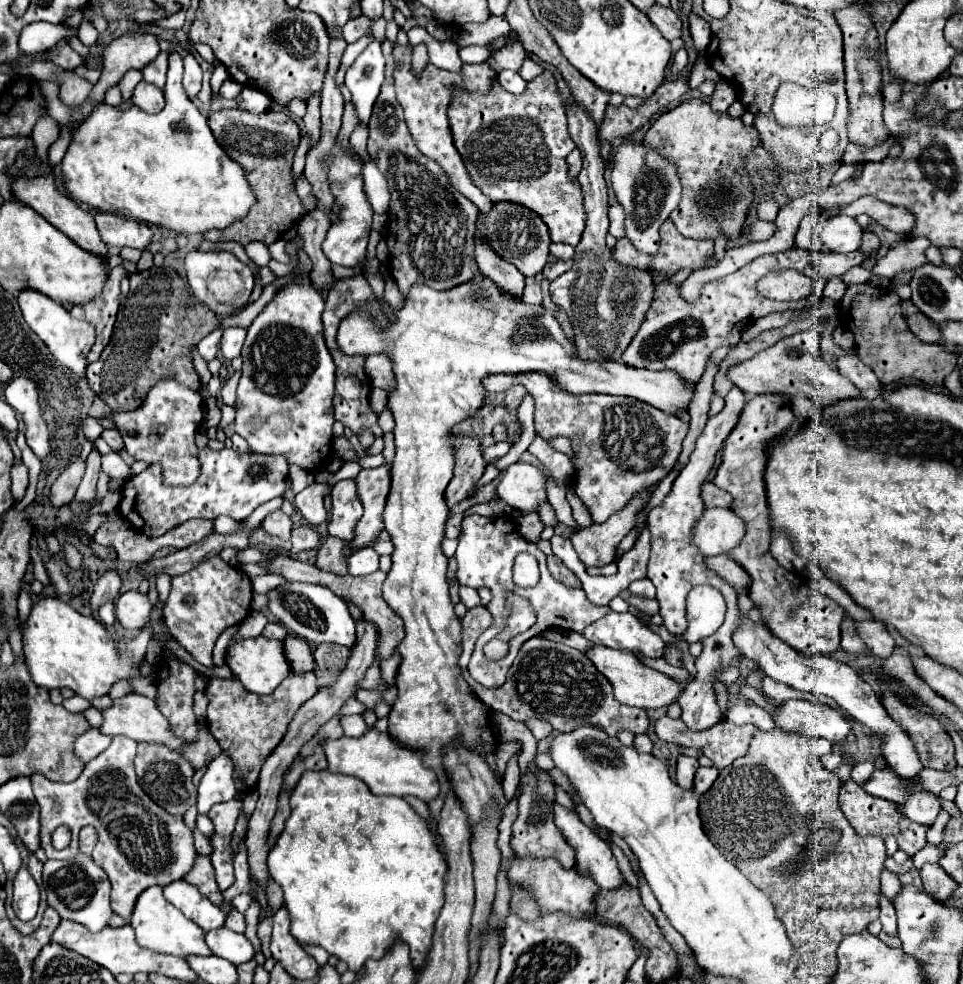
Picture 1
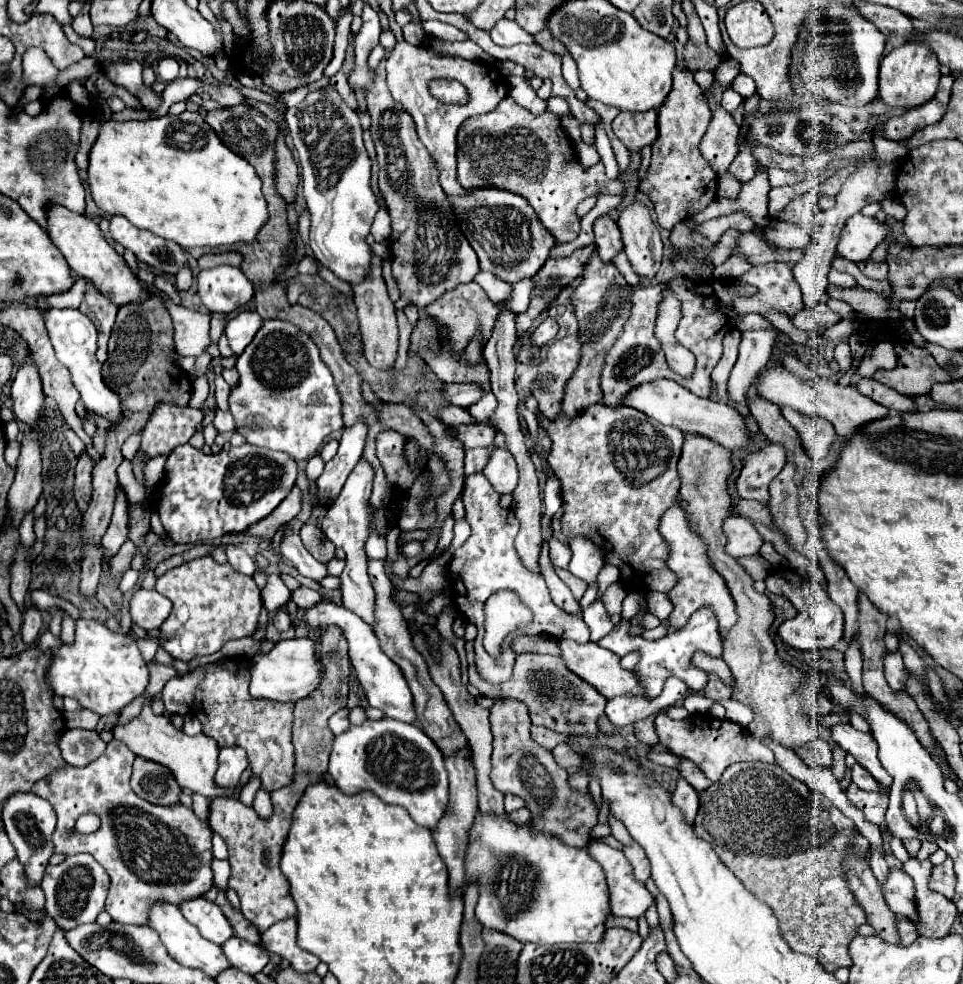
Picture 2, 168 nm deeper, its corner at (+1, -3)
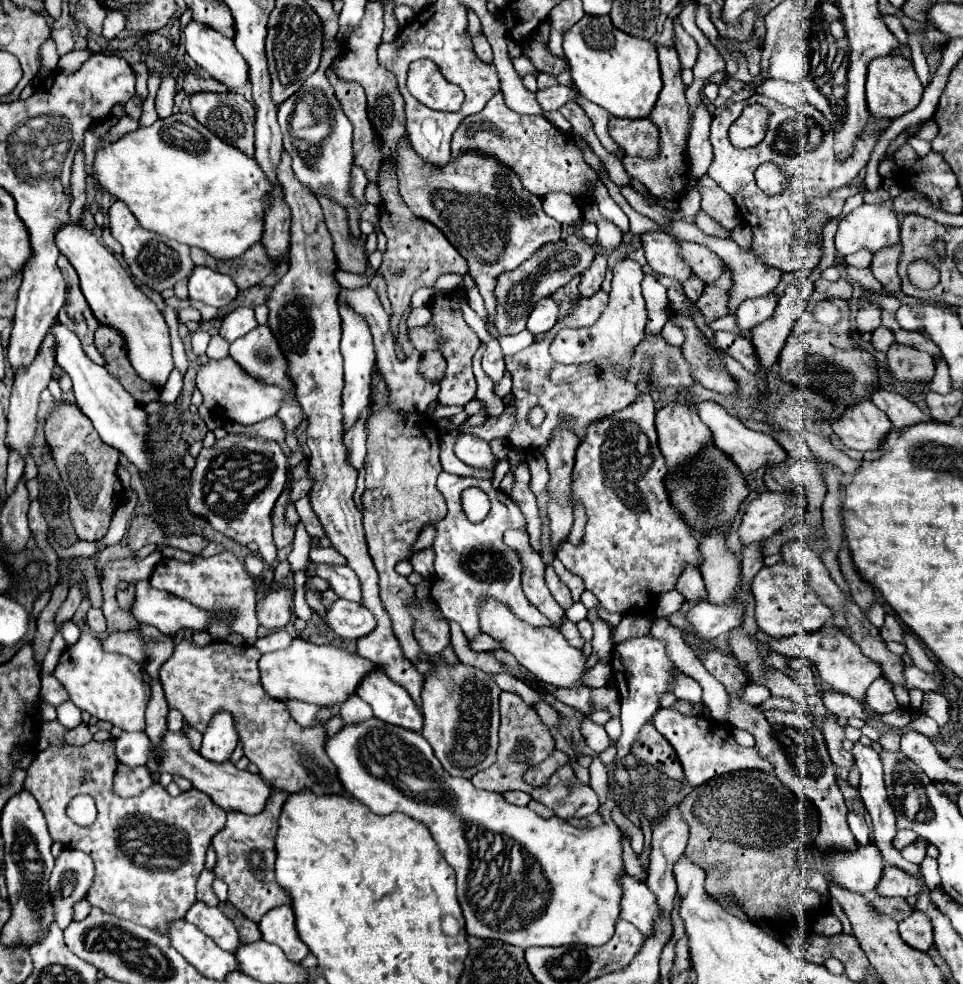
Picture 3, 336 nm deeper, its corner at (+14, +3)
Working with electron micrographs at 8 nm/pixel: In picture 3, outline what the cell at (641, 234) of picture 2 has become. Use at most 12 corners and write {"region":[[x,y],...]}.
{"region":[[636,261],[614,267],[610,303],[586,329],[560,329],[554,361],[608,359],[626,377],[644,339],[644,277]]}

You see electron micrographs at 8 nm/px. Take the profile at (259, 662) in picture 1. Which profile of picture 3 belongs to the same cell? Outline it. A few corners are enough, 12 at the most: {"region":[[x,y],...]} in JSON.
{"region":[[296,637],[262,655],[270,697],[334,707],[380,665]]}

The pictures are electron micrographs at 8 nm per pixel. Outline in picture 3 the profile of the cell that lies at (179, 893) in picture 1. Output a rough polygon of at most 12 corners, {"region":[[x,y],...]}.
{"region":[[198,901],[186,921],[228,953],[242,945],[234,923],[218,907]]}

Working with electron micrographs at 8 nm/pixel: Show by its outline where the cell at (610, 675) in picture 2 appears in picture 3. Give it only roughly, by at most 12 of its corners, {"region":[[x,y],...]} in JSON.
{"region":[[480,603],[480,631],[540,681],[582,685],[586,659],[558,629]]}

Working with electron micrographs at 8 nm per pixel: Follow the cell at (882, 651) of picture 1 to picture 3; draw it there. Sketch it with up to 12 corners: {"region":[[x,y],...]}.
{"region":[[884,677],[866,691],[866,707],[892,713],[898,701]]}

